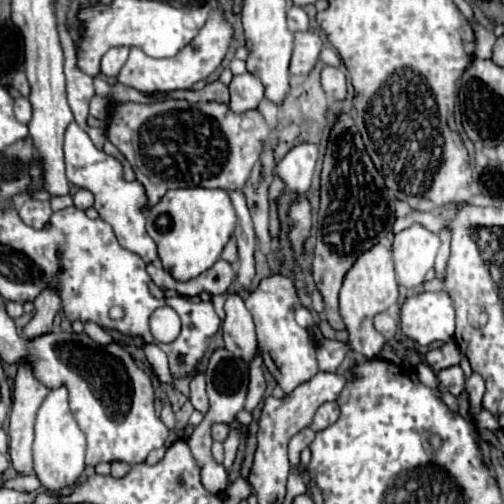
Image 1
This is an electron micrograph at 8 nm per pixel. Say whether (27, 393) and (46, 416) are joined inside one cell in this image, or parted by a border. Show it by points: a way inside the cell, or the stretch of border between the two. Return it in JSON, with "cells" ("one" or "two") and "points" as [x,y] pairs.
{"cells":"two","points":[[34,472],[32,456],[34,422],[37,411],[50,390]]}

